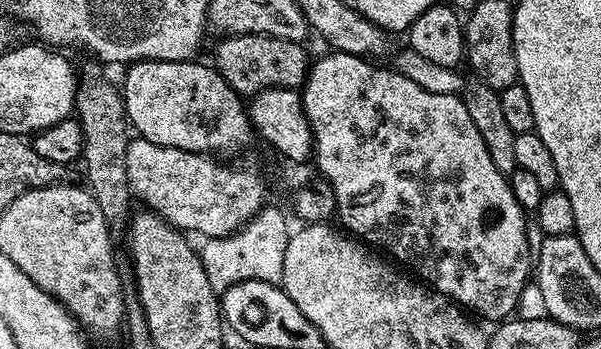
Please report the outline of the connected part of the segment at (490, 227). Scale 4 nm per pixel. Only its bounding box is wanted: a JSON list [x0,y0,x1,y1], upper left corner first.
[301,50,531,322]

